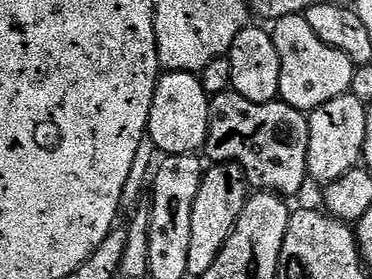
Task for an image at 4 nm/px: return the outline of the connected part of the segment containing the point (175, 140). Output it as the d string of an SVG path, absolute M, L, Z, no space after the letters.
M186 71L165 72L156 82L146 137L154 143L157 151L170 157L187 153L199 154L208 138L211 118L210 95L202 87L197 74Z

